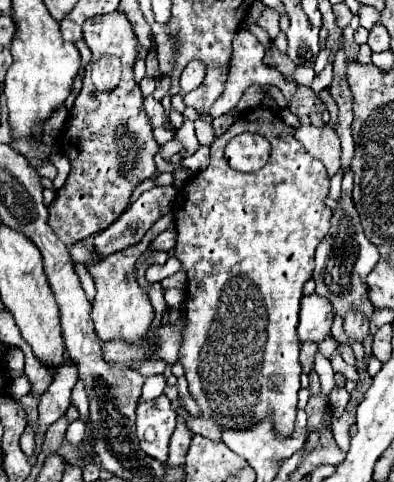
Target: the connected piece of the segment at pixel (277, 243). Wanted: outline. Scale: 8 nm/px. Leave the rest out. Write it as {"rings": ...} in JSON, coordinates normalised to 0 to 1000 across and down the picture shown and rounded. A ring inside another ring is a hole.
{"rings":[[[650,222],[629,234],[619,234],[599,255],[589,255],[589,263],[563,284],[553,284],[538,297],[528,351],[487,363],[482,376],[452,396],[447,417],[442,417],[442,459],[447,459],[447,483],[452,483],[442,529],[462,541],[467,562],[477,566],[477,595],[472,595],[472,624],[467,624],[472,674],[467,674],[467,687],[462,687],[462,720],[457,720],[457,753],[467,757],[467,770],[472,770],[477,811],[482,811],[487,828],[497,832],[497,840],[508,844],[508,853],[528,857],[558,886],[624,890],[624,886],[645,886],[645,882],[680,869],[690,878],[701,902],[711,902],[711,907],[741,902],[746,873],[751,873],[751,836],[756,836],[751,820],[761,811],[761,778],[766,778],[766,761],[761,761],[761,749],[756,749],[761,707],[756,707],[756,695],[751,695],[751,674],[756,674],[766,600],[772,600],[772,587],[782,579],[792,579],[797,521],[812,508],[812,500],[827,492],[827,483],[838,475],[838,450],[843,450],[843,438],[822,421],[822,413],[832,409],[832,388],[838,388],[838,371],[827,363],[827,351],[807,330],[782,322],[782,313],[766,305],[766,297],[751,293],[746,272],[751,268],[726,259],[701,230],[685,230],[675,222]],[[609,276],[650,276],[650,280],[675,284],[690,297],[680,338],[650,359],[604,359],[604,355],[574,346],[569,305],[579,301],[579,293],[589,284],[599,284]]]}

